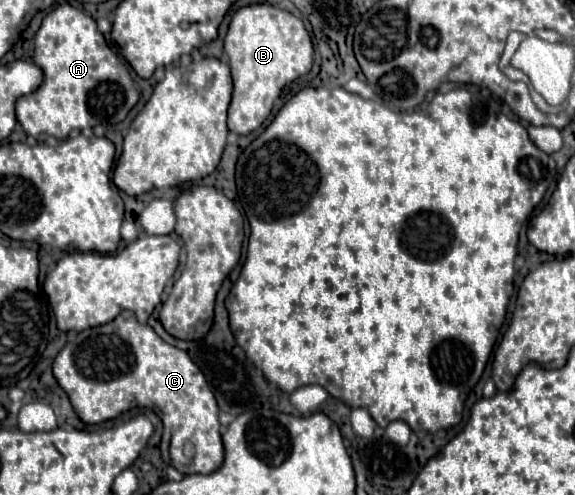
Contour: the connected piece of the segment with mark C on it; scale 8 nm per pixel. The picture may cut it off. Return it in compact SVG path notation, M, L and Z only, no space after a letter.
M121 311L113 321L91 327L85 331L79 331L73 341L67 341L67 345L59 351L59 355L53 361L53 375L57 383L67 393L73 409L77 411L79 419L83 423L103 423L107 419L113 419L129 409L129 403L135 405L151 405L161 415L165 415L167 421L171 421L171 445L169 455L171 463L177 471L189 475L189 473L213 473L219 469L223 461L223 445L221 445L221 425L217 419L219 407L217 401L201 373L201 369L191 361L191 357L165 343L149 325L141 325L135 319L133 311Z

